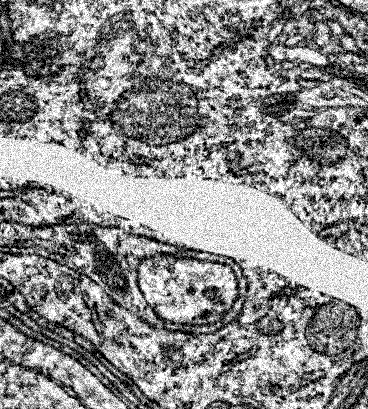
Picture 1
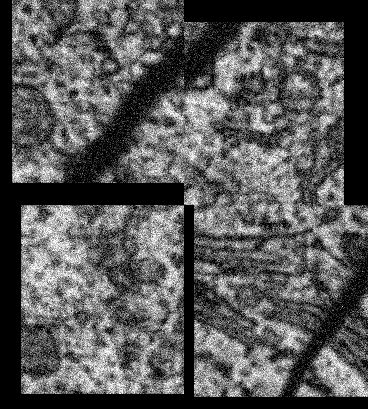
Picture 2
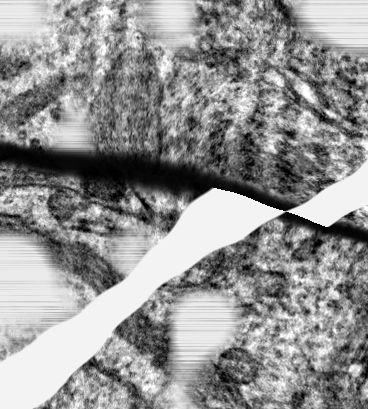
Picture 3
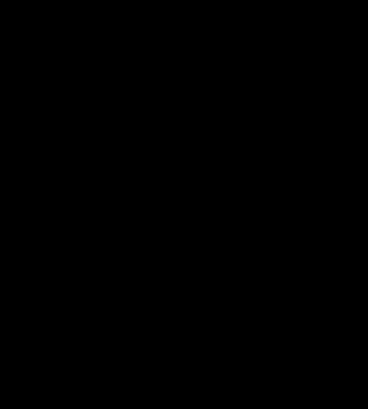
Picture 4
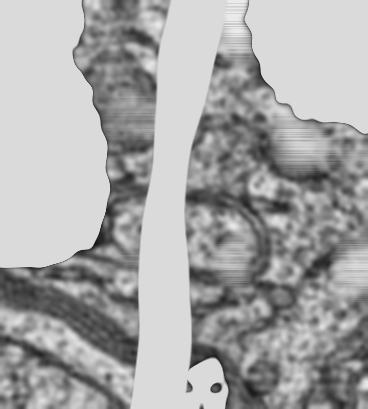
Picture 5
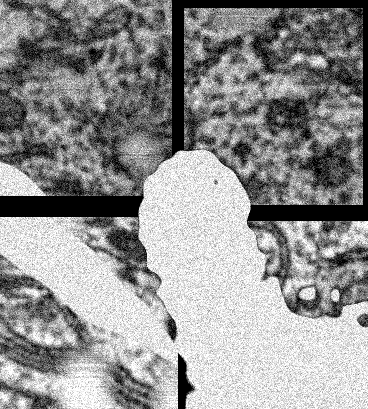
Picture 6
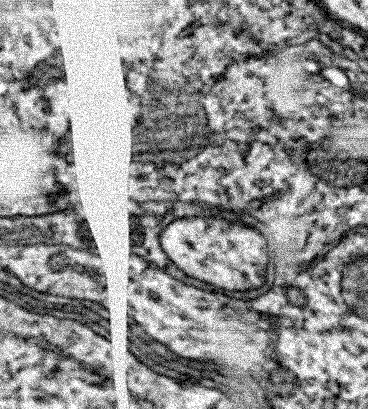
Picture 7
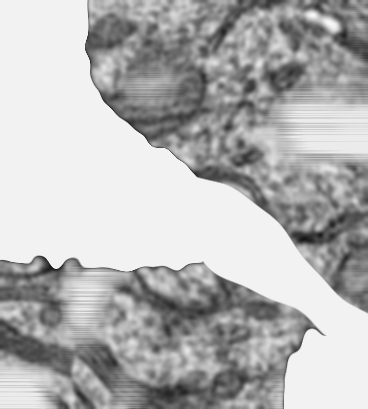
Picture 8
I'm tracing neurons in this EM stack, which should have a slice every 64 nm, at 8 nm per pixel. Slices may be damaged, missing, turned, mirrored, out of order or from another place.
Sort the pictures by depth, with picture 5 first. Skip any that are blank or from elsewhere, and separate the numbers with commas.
5, 3, 7, 8, 1, 6, 2

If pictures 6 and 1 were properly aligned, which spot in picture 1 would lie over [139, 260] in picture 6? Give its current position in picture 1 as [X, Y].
[124, 300]

